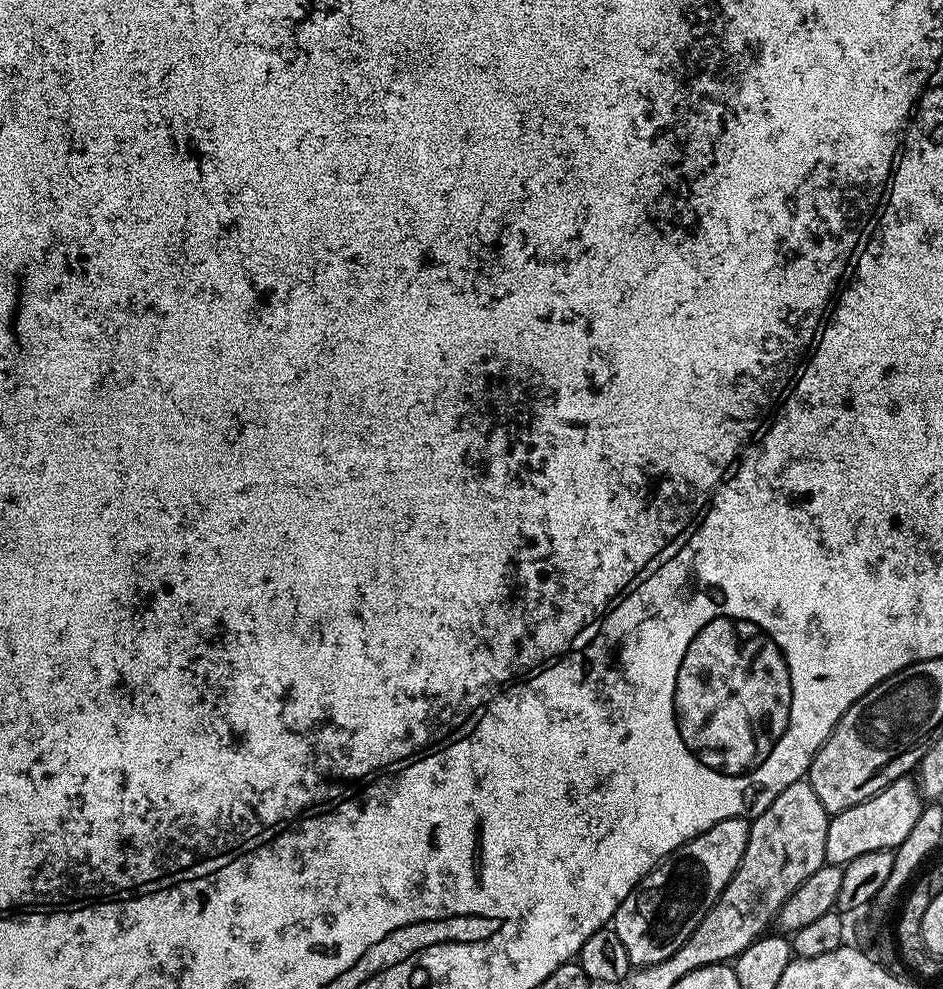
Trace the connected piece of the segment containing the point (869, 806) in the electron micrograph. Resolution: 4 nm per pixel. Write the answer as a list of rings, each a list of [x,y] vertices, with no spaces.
[[[900,776],[878,794],[835,813],[826,830],[825,861],[829,864],[849,864],[858,854],[870,854],[874,850],[894,850],[906,842],[906,834],[918,822],[918,814],[926,806],[915,779]]]

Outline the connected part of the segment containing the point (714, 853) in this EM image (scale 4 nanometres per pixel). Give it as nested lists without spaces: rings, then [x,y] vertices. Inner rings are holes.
[[[745,817],[726,818],[726,822],[710,826],[710,830],[671,852],[640,879],[640,885],[618,906],[610,921],[633,966],[645,968],[670,958],[694,934],[698,922],[714,906],[734,870],[738,870],[749,827]]]

